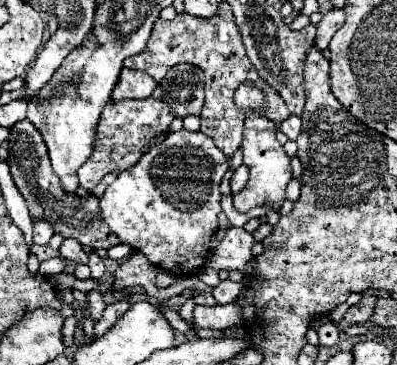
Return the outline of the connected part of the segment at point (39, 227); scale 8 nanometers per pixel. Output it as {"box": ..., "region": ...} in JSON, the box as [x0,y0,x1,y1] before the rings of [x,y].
{"box":[33,221,53,245],"region":[[[35,221],[33,223],[33,243],[47,245],[51,237],[53,237],[53,229],[47,221]]]}

